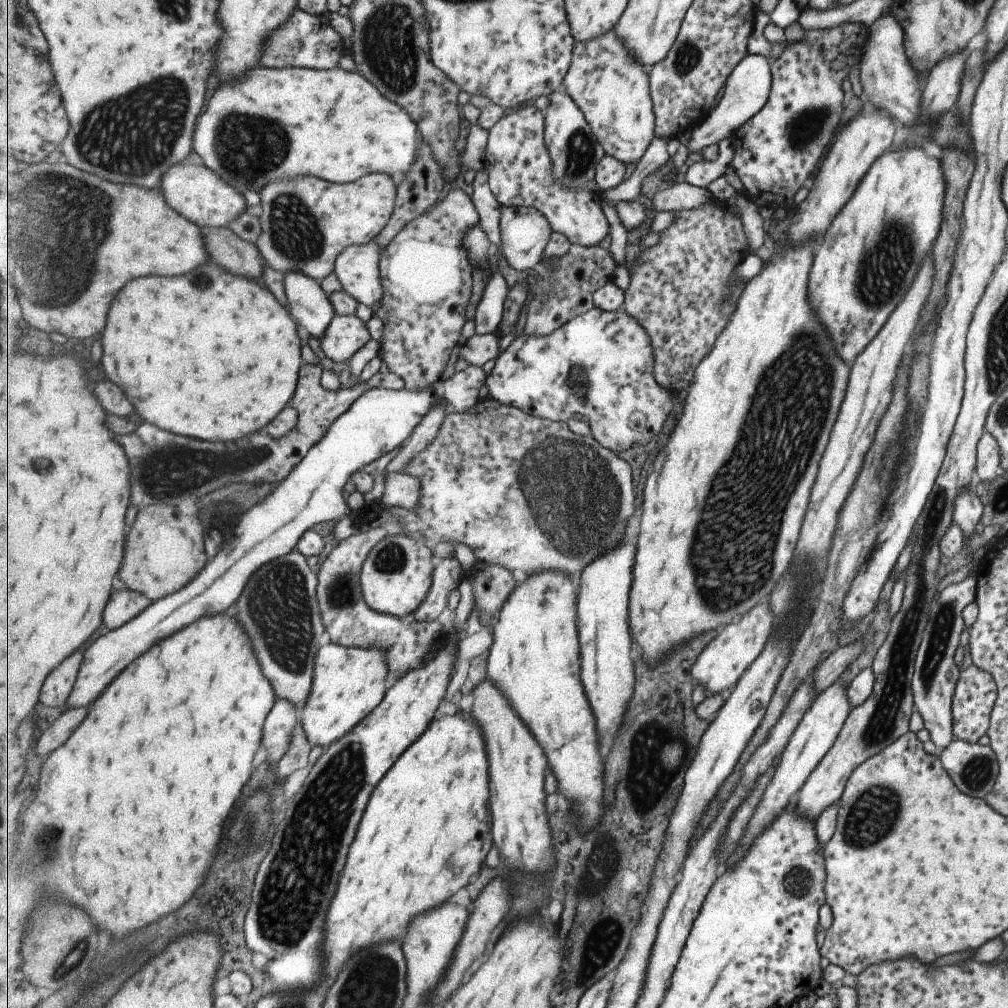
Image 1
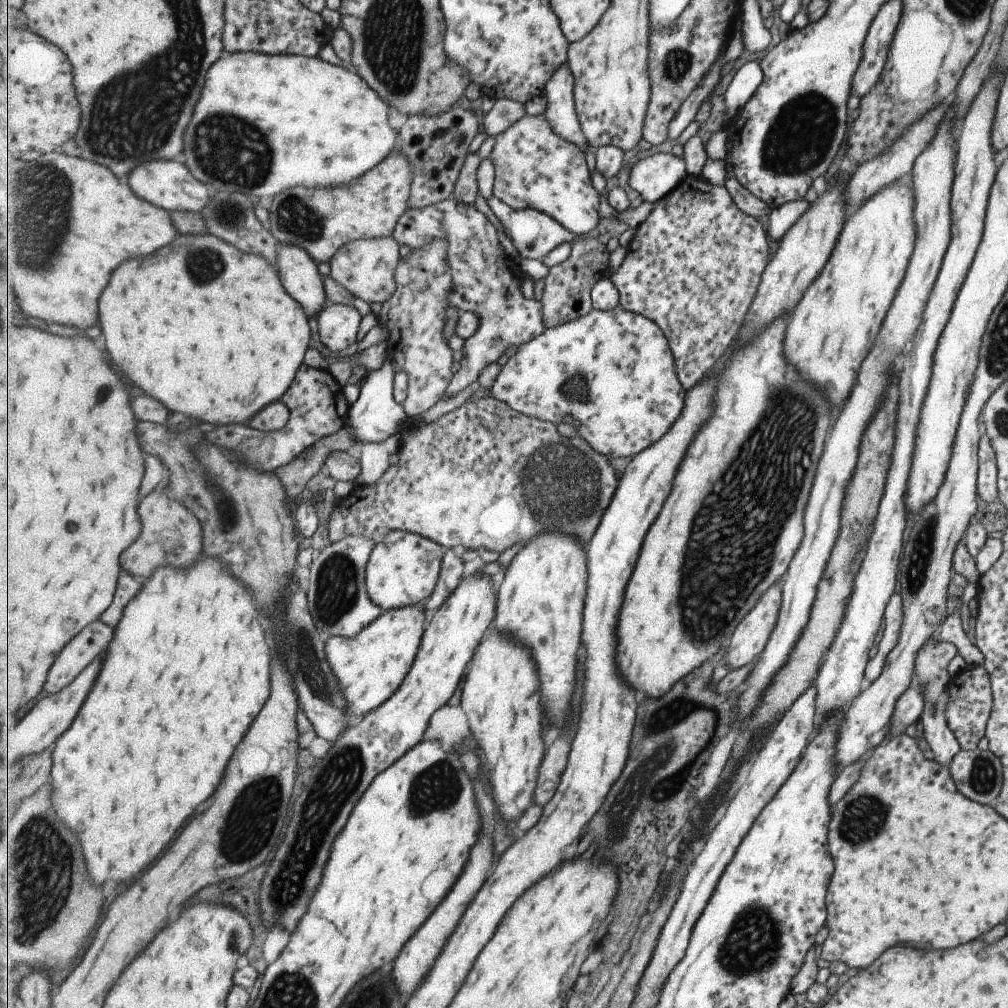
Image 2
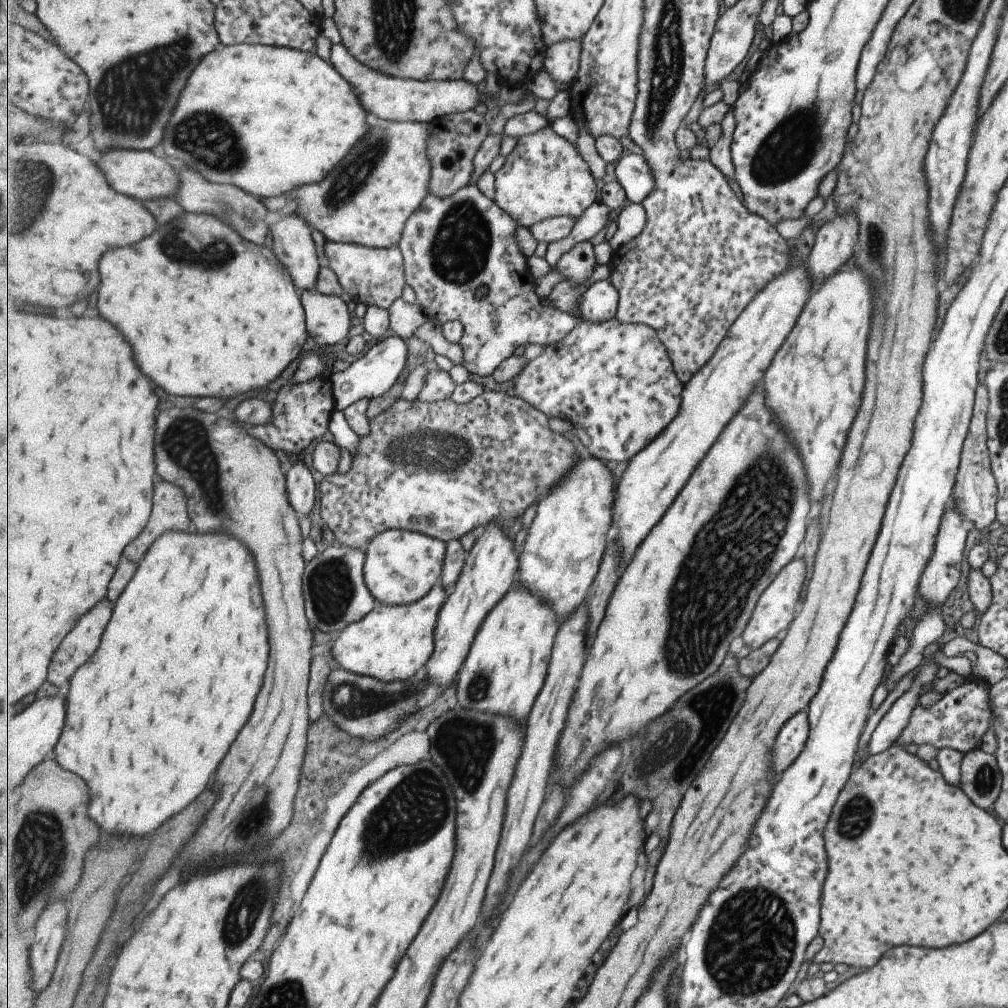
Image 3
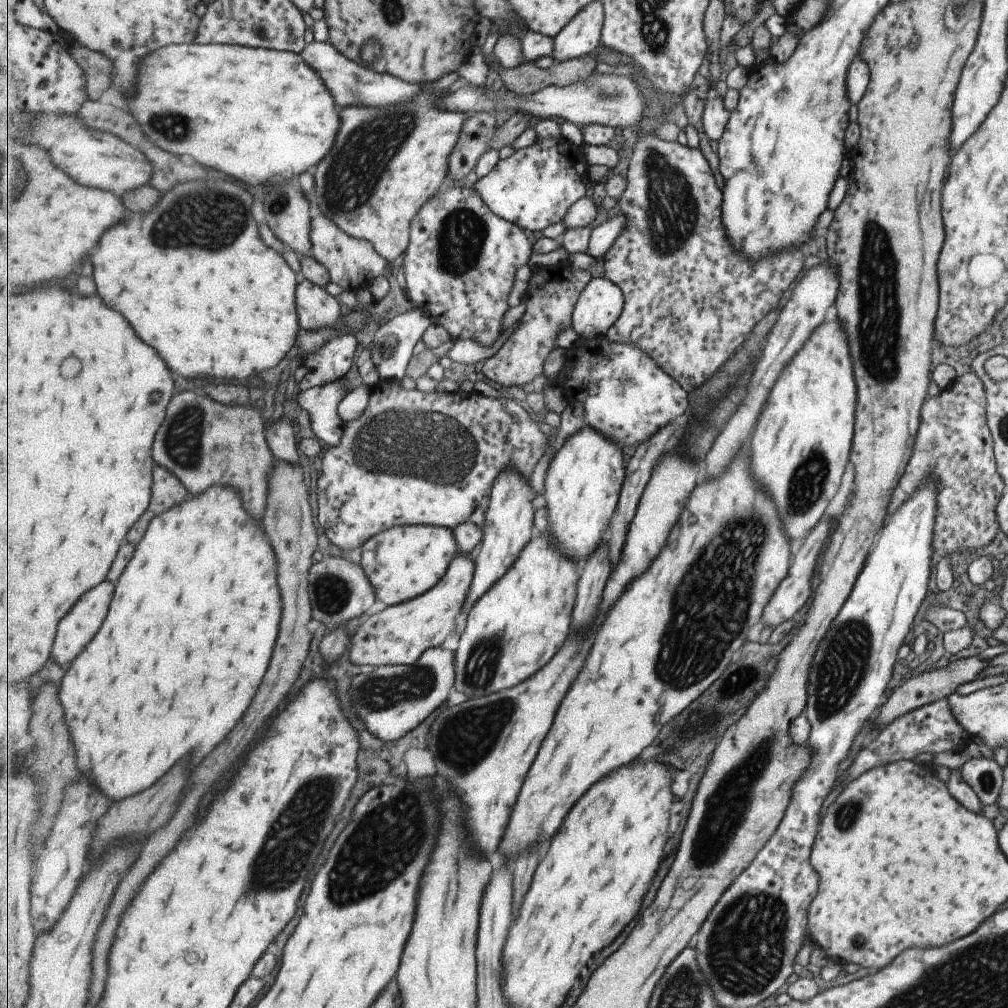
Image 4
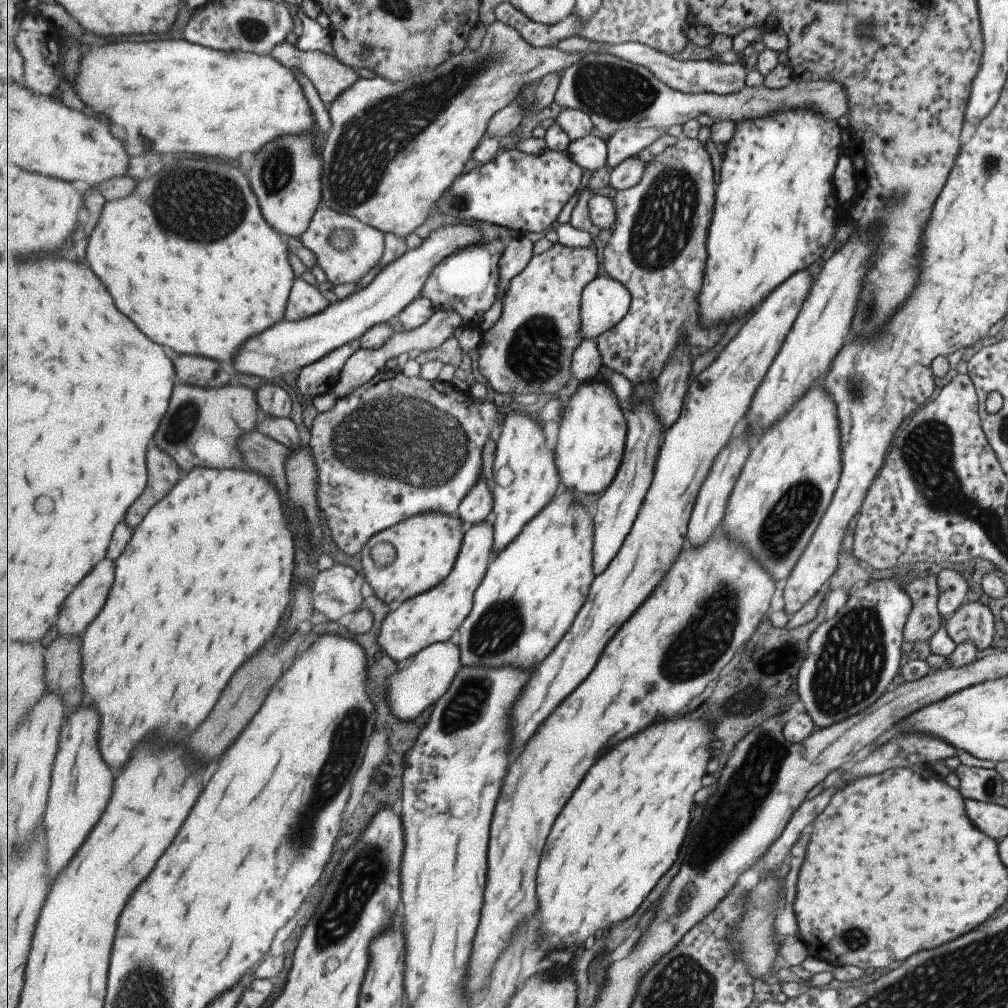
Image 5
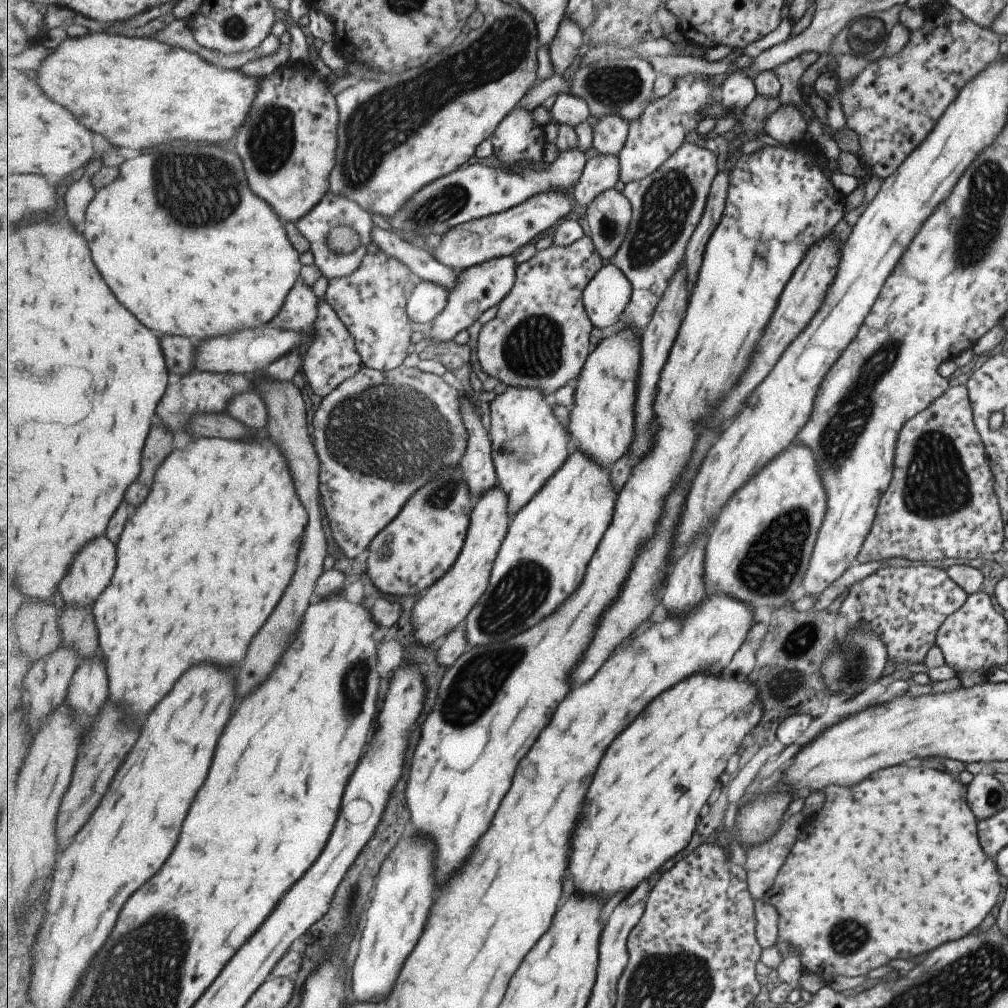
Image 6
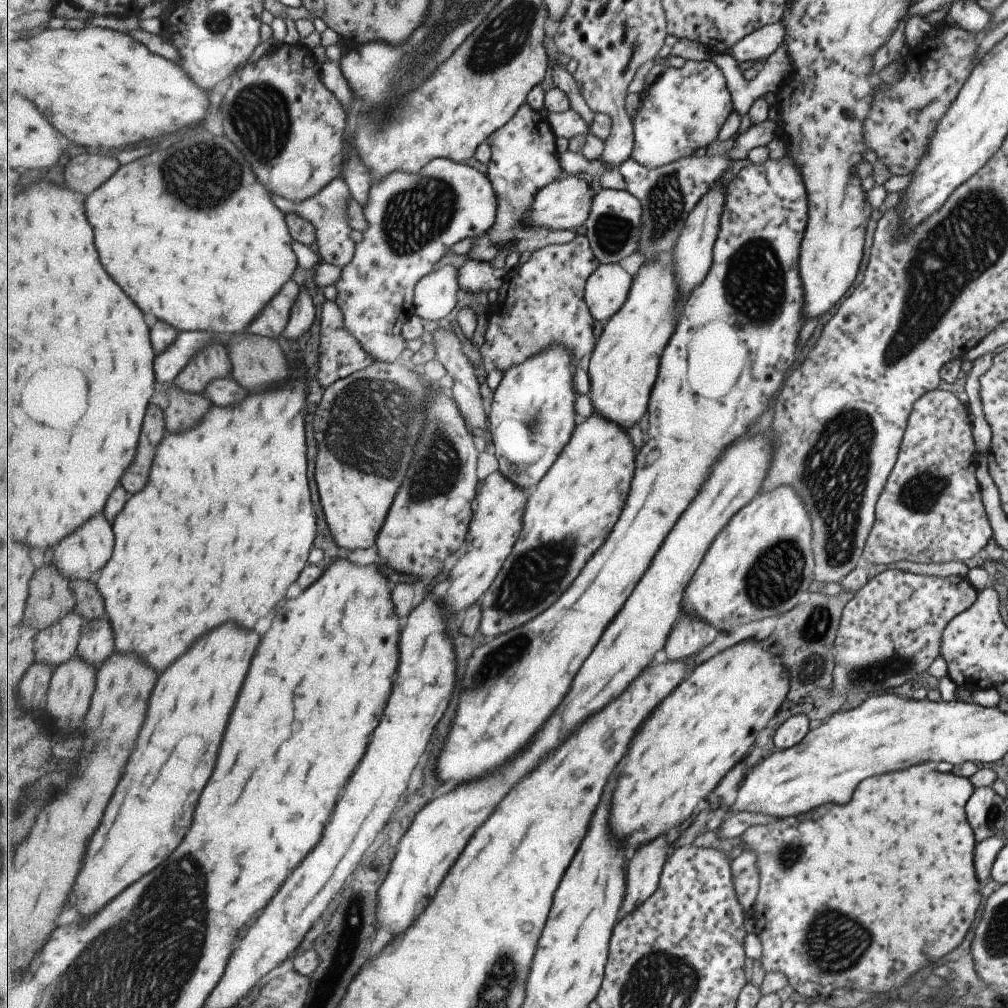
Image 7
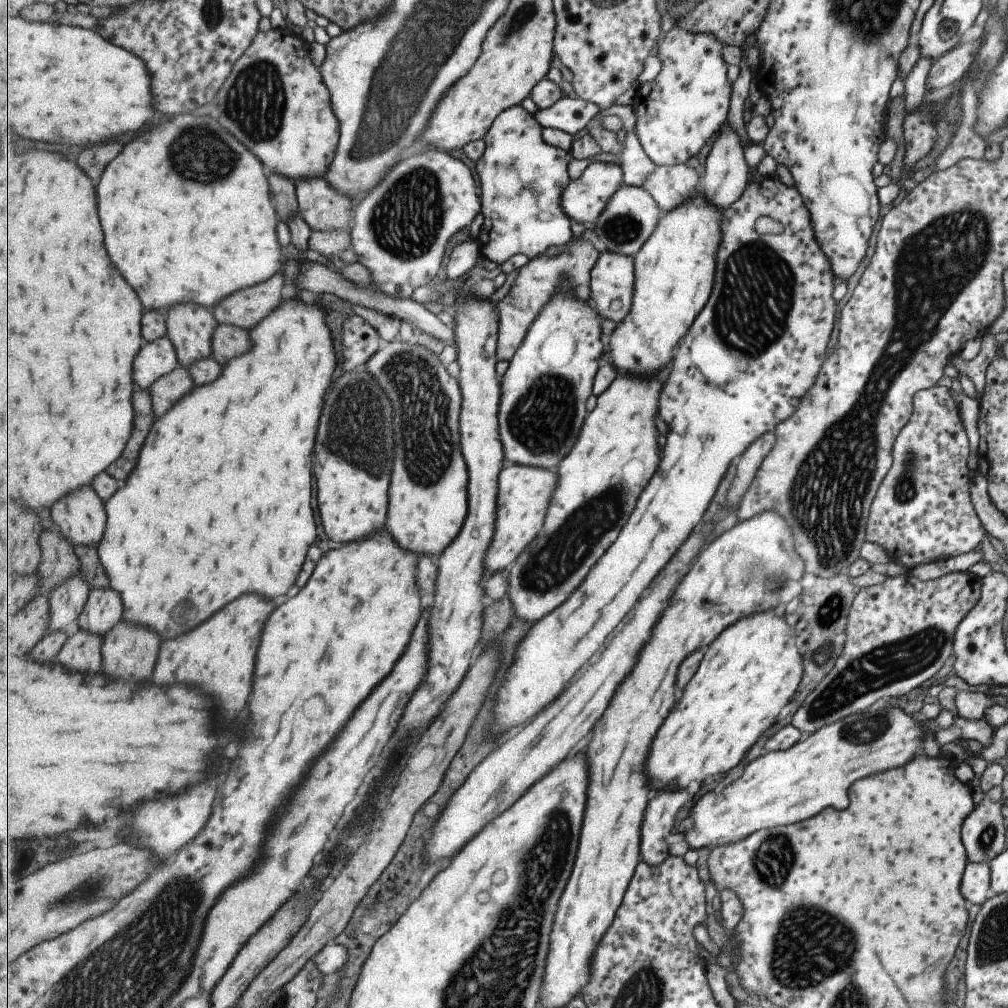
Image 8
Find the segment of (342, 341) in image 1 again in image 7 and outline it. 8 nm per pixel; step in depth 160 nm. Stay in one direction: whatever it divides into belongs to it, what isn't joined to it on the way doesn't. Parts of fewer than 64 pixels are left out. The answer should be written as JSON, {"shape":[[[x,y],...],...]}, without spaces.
{"shape":[[[289,280],[289,284],[285,284],[285,292],[281,292],[281,296],[277,296],[277,300],[269,304],[269,308],[255,320],[253,326],[249,324],[249,332],[257,336],[277,336],[279,338],[287,328],[291,308],[300,298],[301,291],[303,291],[301,286],[295,280]]]}

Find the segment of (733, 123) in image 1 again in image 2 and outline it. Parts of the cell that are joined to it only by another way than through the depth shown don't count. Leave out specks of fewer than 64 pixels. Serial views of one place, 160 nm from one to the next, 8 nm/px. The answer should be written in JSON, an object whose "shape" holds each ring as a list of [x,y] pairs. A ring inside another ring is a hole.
{"shape":[[[749,61],[734,74],[724,94],[725,112],[728,111],[730,119],[735,118],[736,114],[748,104],[763,81],[764,72],[760,61]],[[654,153],[632,166],[629,185],[640,194],[643,202],[655,204],[672,193],[687,174],[684,154],[677,158],[671,153]]]}

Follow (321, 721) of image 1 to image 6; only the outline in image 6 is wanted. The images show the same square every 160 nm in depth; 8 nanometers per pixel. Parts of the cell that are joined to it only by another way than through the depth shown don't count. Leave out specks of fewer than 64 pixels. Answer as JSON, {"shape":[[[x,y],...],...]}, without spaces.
{"shape":[[[493,486],[474,502],[471,510],[472,522],[468,530],[468,538],[461,551],[460,558],[443,579],[429,587],[424,595],[413,606],[411,621],[414,627],[414,638],[417,643],[426,645],[437,642],[441,636],[455,631],[465,622],[473,608],[483,598],[492,578],[493,565],[500,555],[503,543],[511,527],[512,517],[509,512],[508,494],[499,486]]]}

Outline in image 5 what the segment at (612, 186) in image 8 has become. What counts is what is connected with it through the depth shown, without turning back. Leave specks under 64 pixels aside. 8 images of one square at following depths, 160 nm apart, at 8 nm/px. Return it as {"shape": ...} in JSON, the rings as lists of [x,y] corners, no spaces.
{"shape":[[[461,220],[445,223],[443,227],[435,229],[424,238],[423,243],[417,248],[407,251],[389,263],[362,291],[344,301],[337,301],[319,315],[300,321],[285,319],[264,333],[259,333],[256,338],[249,339],[244,344],[245,352],[241,352],[241,356],[237,356],[233,362],[236,371],[249,376],[280,381],[285,372],[295,372],[299,368],[313,364],[344,344],[361,338],[377,323],[384,323],[399,316],[422,294],[433,269],[454,252],[480,243],[489,245],[500,237],[509,242],[517,236],[520,234],[505,225],[492,225],[479,221],[466,223]]]}

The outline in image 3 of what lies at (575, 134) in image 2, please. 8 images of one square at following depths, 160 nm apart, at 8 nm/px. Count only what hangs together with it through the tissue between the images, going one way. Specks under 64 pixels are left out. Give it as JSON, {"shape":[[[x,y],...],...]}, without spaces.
{"shape":[[[581,39],[564,40],[548,48],[544,68],[551,73],[557,85],[567,83],[571,86],[580,71],[583,51],[584,42]]]}

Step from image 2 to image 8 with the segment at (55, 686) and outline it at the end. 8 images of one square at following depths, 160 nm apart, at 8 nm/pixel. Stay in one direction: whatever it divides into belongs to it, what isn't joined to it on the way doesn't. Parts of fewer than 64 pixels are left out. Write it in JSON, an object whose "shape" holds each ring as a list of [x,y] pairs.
{"shape":[[[93,486],[81,488],[81,492],[73,492],[55,503],[48,517],[57,528],[74,544],[75,548],[97,547],[103,542],[104,532],[107,531],[107,510],[103,500],[97,496]]]}

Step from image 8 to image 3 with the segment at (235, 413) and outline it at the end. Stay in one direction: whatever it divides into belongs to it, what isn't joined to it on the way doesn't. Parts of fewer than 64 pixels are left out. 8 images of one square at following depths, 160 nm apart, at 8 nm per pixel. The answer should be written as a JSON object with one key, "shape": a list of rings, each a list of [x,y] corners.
{"shape":[[[169,532],[169,536],[161,536],[153,548],[149,548],[149,556],[139,562],[137,574],[133,582],[127,586],[123,596],[119,598],[111,624],[103,636],[99,650],[93,658],[83,664],[69,679],[69,692],[65,697],[69,700],[69,720],[65,723],[59,742],[52,754],[59,764],[67,770],[79,774],[83,780],[93,782],[93,800],[91,800],[91,816],[97,820],[101,828],[113,834],[151,834],[163,822],[167,822],[173,814],[187,808],[211,782],[213,774],[221,766],[223,758],[231,750],[231,744],[237,740],[243,726],[249,722],[259,690],[265,684],[265,672],[269,666],[269,632],[267,632],[267,616],[261,594],[260,572],[254,554],[245,542],[233,538],[223,532]]]}

